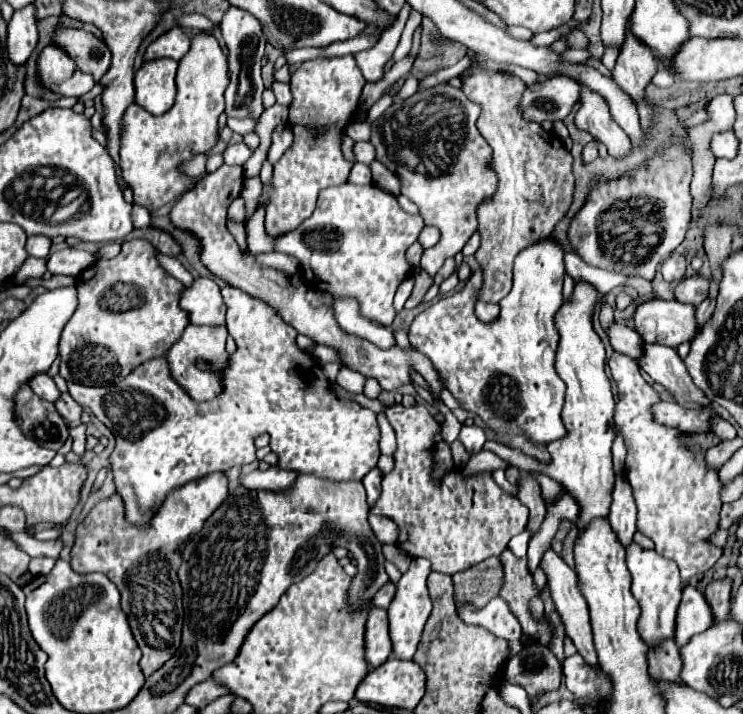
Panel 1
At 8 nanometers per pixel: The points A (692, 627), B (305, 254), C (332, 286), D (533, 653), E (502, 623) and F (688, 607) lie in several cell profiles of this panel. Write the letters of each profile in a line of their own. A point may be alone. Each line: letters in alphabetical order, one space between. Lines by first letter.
A F
B C
D
E

